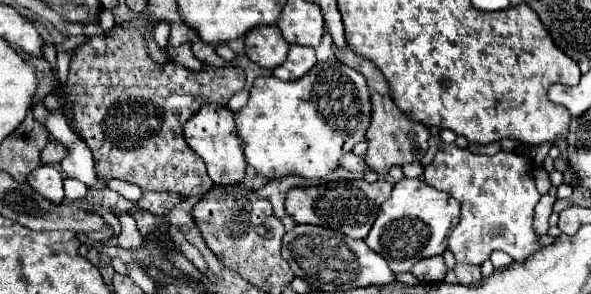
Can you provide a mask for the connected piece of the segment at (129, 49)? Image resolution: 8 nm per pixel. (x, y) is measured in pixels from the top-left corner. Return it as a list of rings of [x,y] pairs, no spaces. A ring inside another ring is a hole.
[[[114,27],[104,35],[90,37],[90,41],[72,53],[68,87],[62,89],[62,97],[72,109],[74,123],[94,155],[98,179],[128,181],[138,185],[142,191],[168,191],[182,197],[200,197],[214,183],[206,173],[204,161],[184,141],[184,123],[204,103],[226,105],[236,91],[244,89],[244,81],[246,75],[240,67],[204,65],[200,71],[192,71],[176,63],[154,63],[139,32]]]

